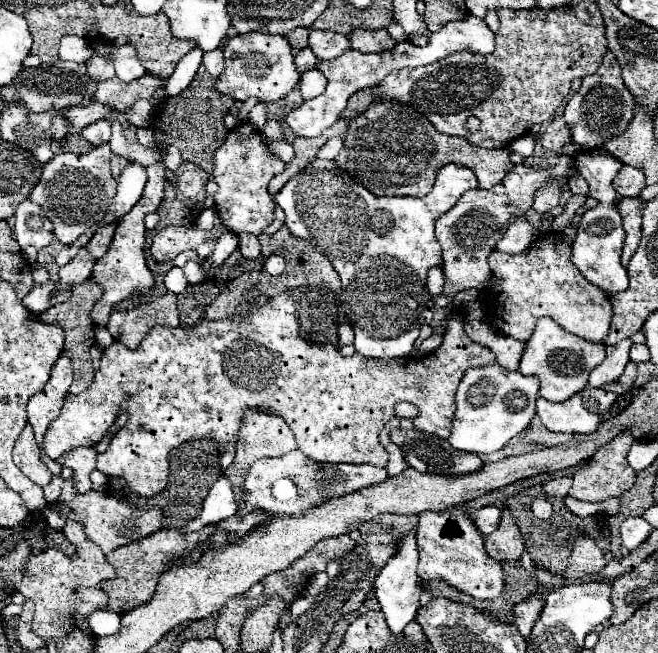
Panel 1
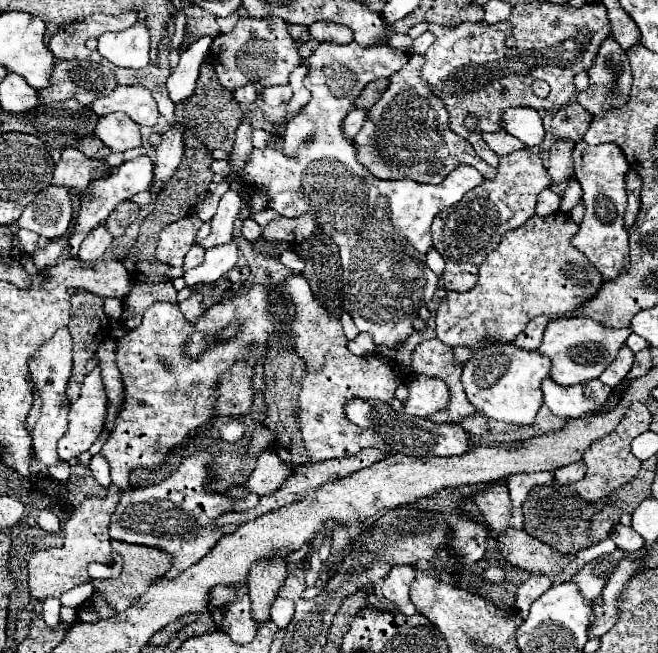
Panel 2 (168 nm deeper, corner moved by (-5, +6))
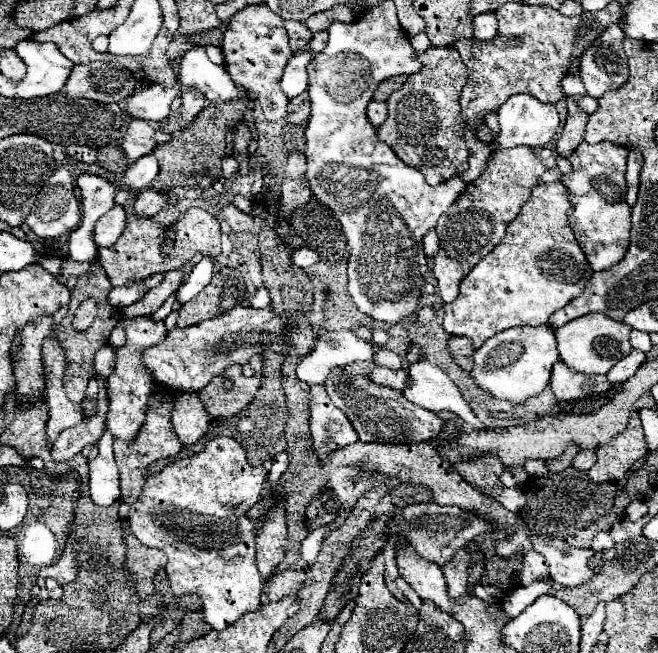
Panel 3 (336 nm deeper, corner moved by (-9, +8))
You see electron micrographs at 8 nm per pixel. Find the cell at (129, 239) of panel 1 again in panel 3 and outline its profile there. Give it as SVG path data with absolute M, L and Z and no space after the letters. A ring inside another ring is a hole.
M185 91L181 95L181 99L183 99L183 105L181 105L181 117L179 117L179 121L181 121L183 127L189 127L191 121L193 121L193 117L205 107L207 99L203 99L203 95L199 95L197 91Z

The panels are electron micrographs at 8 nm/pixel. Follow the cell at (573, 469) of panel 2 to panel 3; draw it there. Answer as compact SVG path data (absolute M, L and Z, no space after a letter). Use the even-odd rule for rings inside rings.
M583 449L583 451L579 451L579 453L575 455L575 459L573 459L573 467L579 469L579 471L581 471L581 469L587 471L595 461L597 461L595 449Z

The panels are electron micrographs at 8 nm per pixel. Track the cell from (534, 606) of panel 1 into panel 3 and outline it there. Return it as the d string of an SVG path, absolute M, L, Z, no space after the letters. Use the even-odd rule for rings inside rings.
M529 549L523 555L523 569L521 569L521 585L529 585L533 581L537 581L537 577L547 575L547 563L543 559L543 555L539 555L537 551Z

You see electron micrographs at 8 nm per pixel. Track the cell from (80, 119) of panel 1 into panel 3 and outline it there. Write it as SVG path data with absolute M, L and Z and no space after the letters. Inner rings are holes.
M174 59L172 67L177 81L171 89L151 85L151 87L127 97L127 113L131 117L145 119L145 121L163 121L169 115L169 111L171 111L169 107L171 107L175 95L179 95L179 60Z

